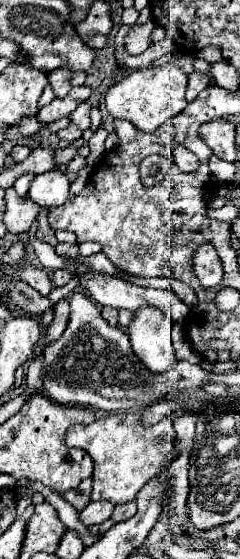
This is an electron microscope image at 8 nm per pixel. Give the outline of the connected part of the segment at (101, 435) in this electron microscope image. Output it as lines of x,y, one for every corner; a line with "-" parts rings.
121,411
99,417
89,425
73,425
67,433
67,445
85,449
95,463
93,471
93,501
113,501
115,505
133,501
141,487
153,479
171,459
179,455
175,441
175,425
171,417
165,417
157,425
143,425
139,411

